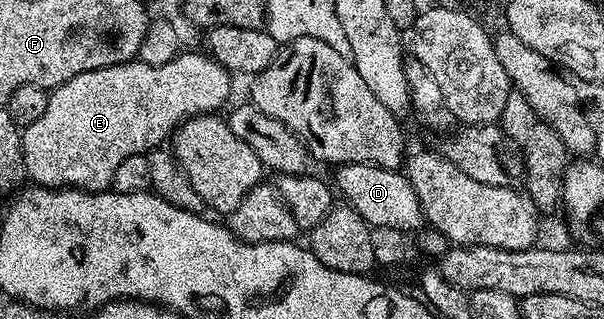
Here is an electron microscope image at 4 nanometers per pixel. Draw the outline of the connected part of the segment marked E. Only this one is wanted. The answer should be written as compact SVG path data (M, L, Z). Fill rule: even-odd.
M182 51L178 53L174 61L163 63L162 65L148 65L140 61L140 59L134 59L132 61L126 61L123 65L112 65L111 67L103 67L95 71L87 71L83 75L75 75L75 79L67 79L67 83L58 85L49 94L47 111L43 111L43 115L40 119L35 119L35 123L24 126L21 134L26 178L34 186L43 189L83 189L86 193L100 193L108 190L112 186L113 180L115 179L115 171L119 167L119 163L123 163L123 159L127 159L136 153L145 153L148 150L164 146L172 138L174 131L187 119L216 114L220 110L217 108L229 97L229 80L231 80L231 74L224 65L220 65L204 52L201 53Z

